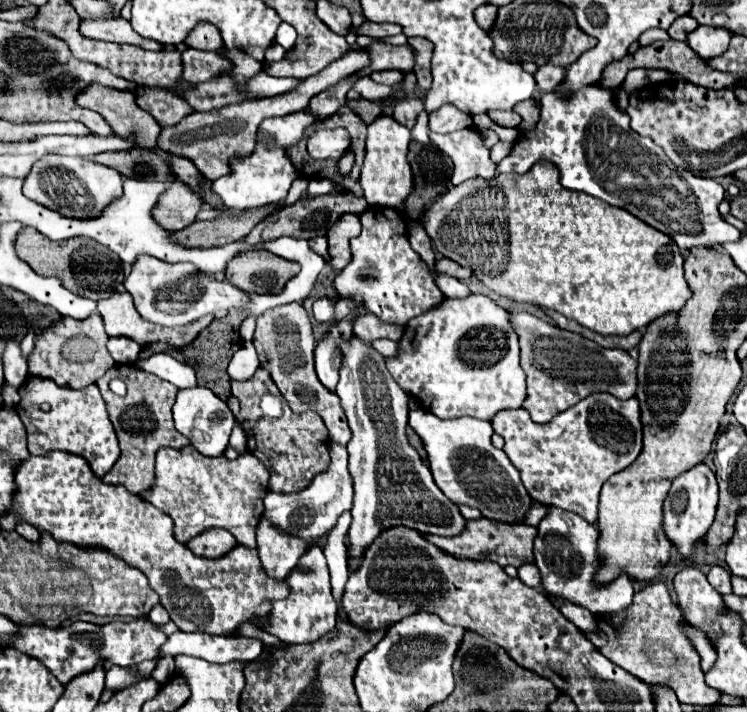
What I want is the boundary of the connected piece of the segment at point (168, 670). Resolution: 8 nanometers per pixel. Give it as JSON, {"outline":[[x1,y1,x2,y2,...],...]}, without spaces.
{"outline":[[165,656,165,658,158,659,151,676,159,684,163,684,163,682,173,677,175,670,174,657]]}

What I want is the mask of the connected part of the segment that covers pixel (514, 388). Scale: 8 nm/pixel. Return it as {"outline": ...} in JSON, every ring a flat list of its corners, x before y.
{"outline":[[469,294,465,298,445,298,437,308,431,308,429,312,423,312,421,316,409,320,409,324,405,326,405,332,399,340,399,356,397,358,387,358,387,368,393,376,393,380,413,398,419,400,419,404,433,412,435,416,439,418,459,418,459,416,473,416,473,418,479,418,479,420,493,420,493,416,501,410,509,410,509,408,519,408,521,402,525,400,525,372,519,364,519,338,517,338,517,332,511,324,511,318,509,318,509,312,499,306,495,300,491,300,489,296,485,294]]}

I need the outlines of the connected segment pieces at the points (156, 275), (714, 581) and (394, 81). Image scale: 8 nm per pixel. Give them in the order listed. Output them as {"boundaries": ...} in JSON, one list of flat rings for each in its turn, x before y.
{"boundaries":[[[139,256,135,264,131,266,129,276,125,278,125,288,135,300,137,312,161,326,181,326,189,324,205,314,217,314,219,310,229,310,229,308,245,308,247,296,235,288,229,282,219,282,209,276,205,276,201,270,197,270,189,262,179,262,179,264,169,264,153,256]],[[713,566,707,574,707,580,719,594,729,594,731,592,731,574,725,568]],[[385,70,385,72,373,72,371,76,373,80,377,80,379,84,387,84,387,86,397,86,403,80,403,74,399,70]]]}

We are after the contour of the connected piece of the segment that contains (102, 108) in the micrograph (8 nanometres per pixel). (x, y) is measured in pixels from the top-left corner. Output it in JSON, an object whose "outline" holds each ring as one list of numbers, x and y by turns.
{"outline":[[89,84,77,94,77,104,99,112,105,118,105,122,113,128,113,132,117,132,119,136,127,136,129,132,137,132,137,146,147,146,147,148,157,146,157,136,161,132,161,126,153,120,153,116,149,112,141,110,135,104,135,96,131,90,115,90,115,88,101,86,101,84]]}

